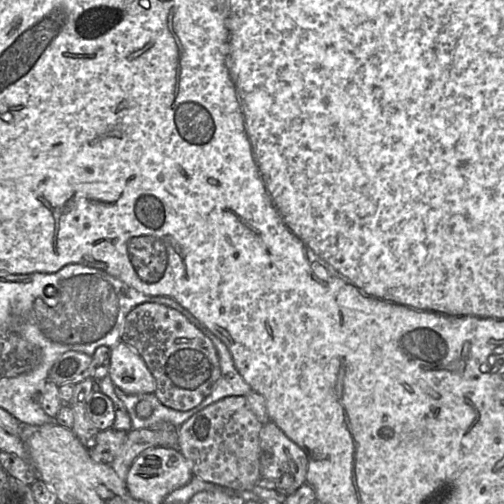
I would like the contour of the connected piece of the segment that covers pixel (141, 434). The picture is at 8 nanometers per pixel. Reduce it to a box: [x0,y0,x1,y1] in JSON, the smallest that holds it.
[110,429,158,481]

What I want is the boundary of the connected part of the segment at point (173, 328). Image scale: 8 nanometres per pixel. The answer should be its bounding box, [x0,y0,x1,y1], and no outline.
[122,302,221,411]

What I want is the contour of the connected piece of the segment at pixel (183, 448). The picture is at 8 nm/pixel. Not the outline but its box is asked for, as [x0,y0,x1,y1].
[178,396,262,491]

